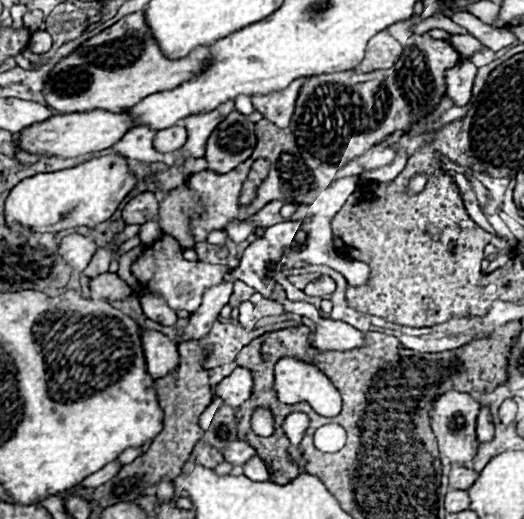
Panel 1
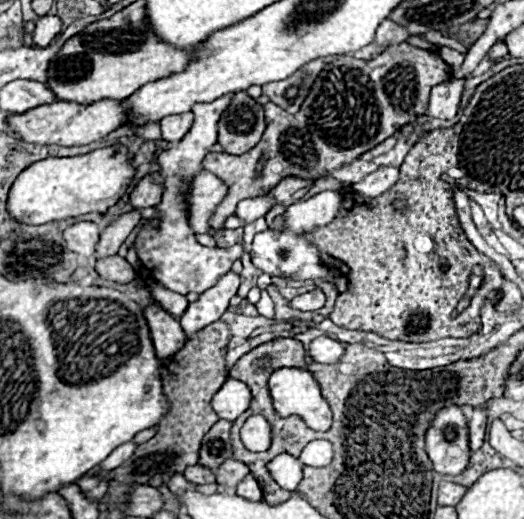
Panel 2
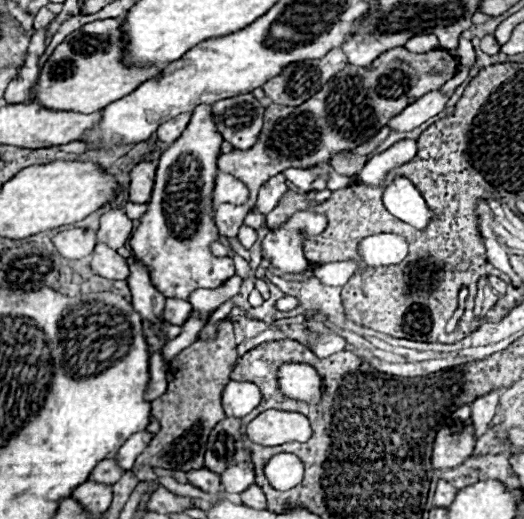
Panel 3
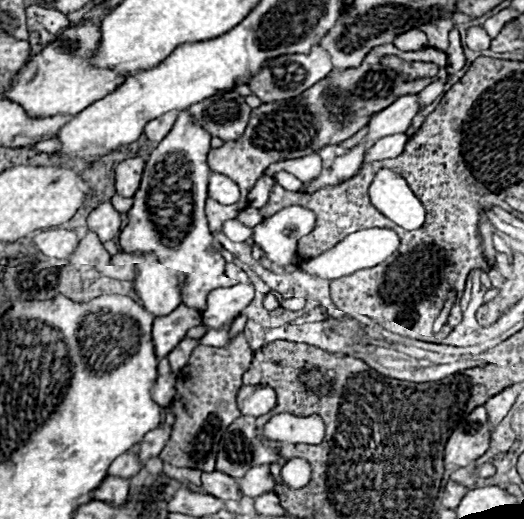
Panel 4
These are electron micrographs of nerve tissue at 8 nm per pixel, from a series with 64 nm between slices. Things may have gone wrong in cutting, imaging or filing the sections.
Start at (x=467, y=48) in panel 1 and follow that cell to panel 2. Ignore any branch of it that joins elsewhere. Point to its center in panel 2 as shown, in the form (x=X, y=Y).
(x=452, y=57)

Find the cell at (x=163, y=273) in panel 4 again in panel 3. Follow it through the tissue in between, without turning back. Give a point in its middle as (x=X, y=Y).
(x=149, y=303)

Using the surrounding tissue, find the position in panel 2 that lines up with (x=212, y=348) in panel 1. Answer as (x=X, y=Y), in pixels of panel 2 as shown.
(x=221, y=333)

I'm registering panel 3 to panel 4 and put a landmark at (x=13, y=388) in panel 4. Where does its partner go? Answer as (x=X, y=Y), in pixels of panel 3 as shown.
(x=1, y=386)

